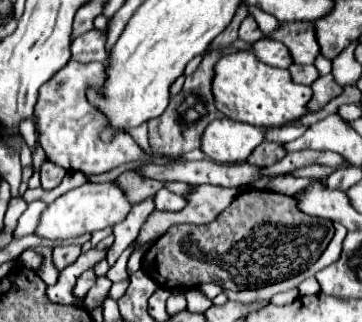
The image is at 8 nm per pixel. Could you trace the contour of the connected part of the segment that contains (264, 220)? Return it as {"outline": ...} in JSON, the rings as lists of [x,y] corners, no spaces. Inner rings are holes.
{"outline":[[[242,191],[210,225],[170,227],[146,251],[150,277],[168,289],[190,289],[202,283],[220,283],[224,289],[258,289],[290,279],[306,271],[324,253],[334,237],[332,221],[310,217],[298,209],[294,197],[274,191]],[[274,227],[318,227],[318,229],[258,229]]]}

